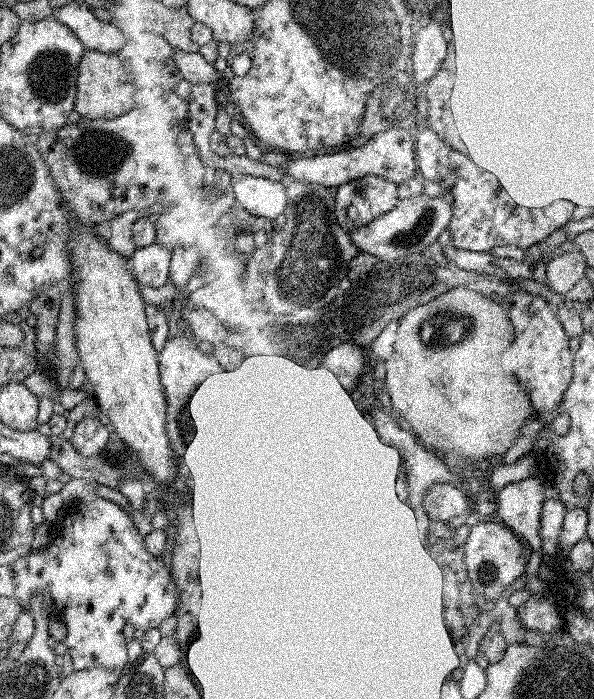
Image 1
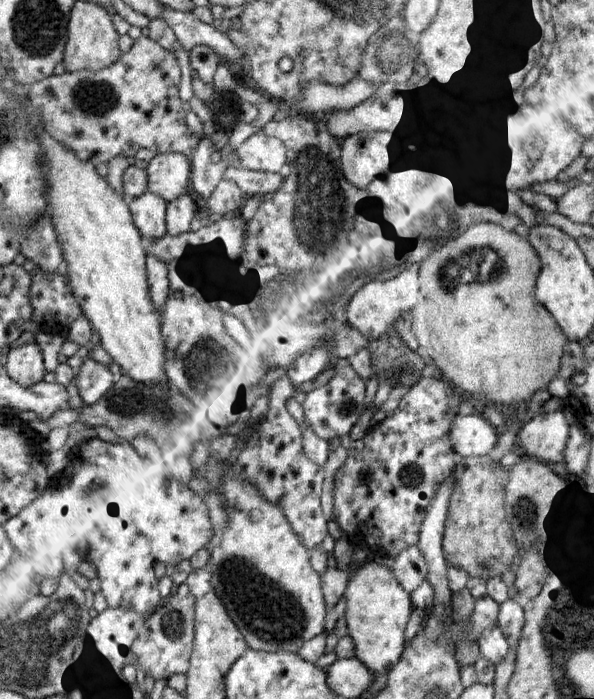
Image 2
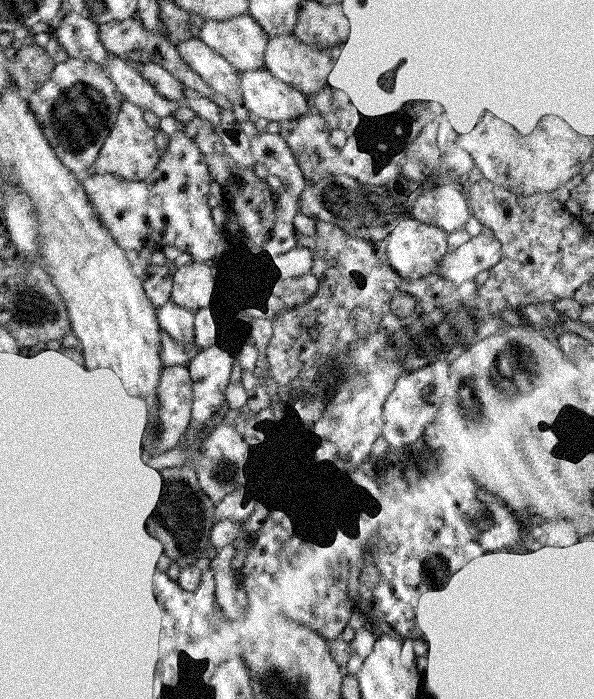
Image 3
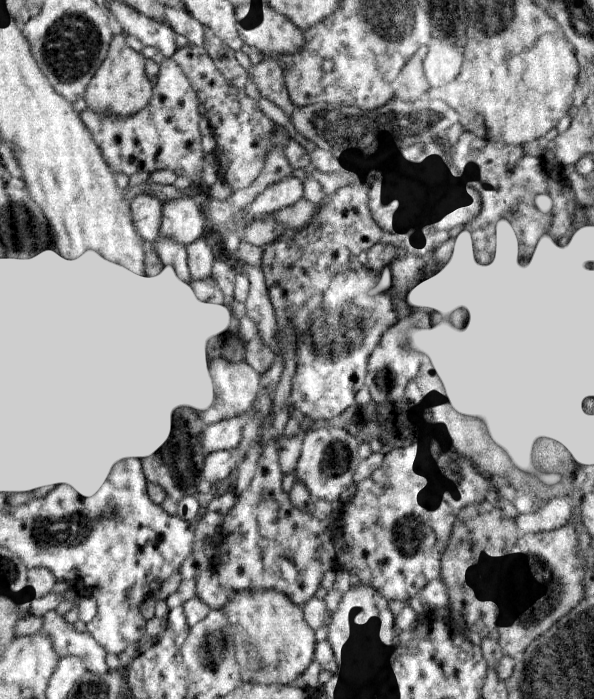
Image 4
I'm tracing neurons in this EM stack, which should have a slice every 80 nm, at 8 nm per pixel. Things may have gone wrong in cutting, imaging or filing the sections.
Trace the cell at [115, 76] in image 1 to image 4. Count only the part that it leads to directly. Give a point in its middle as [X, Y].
[122, 88]

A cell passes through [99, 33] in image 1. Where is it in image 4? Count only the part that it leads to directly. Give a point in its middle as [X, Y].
[151, 33]

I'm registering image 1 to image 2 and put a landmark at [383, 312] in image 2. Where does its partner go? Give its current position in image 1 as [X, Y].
[356, 372]

